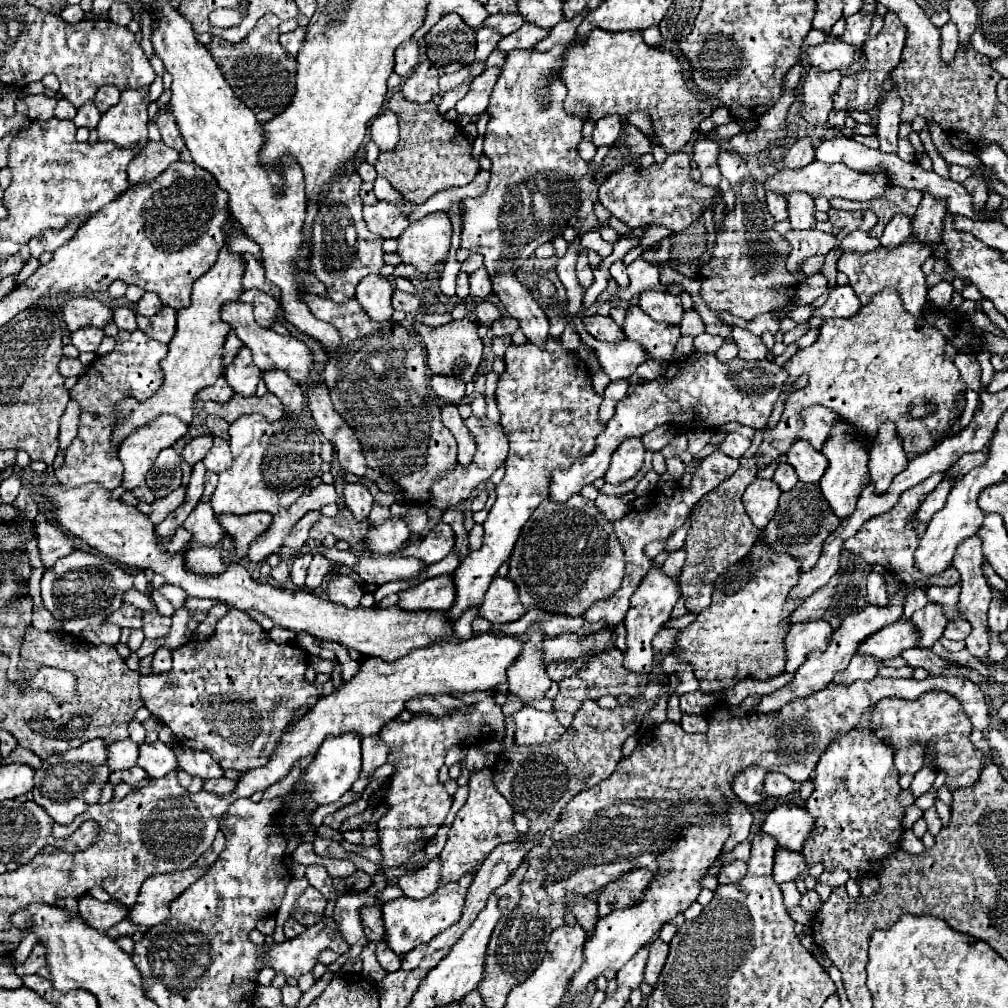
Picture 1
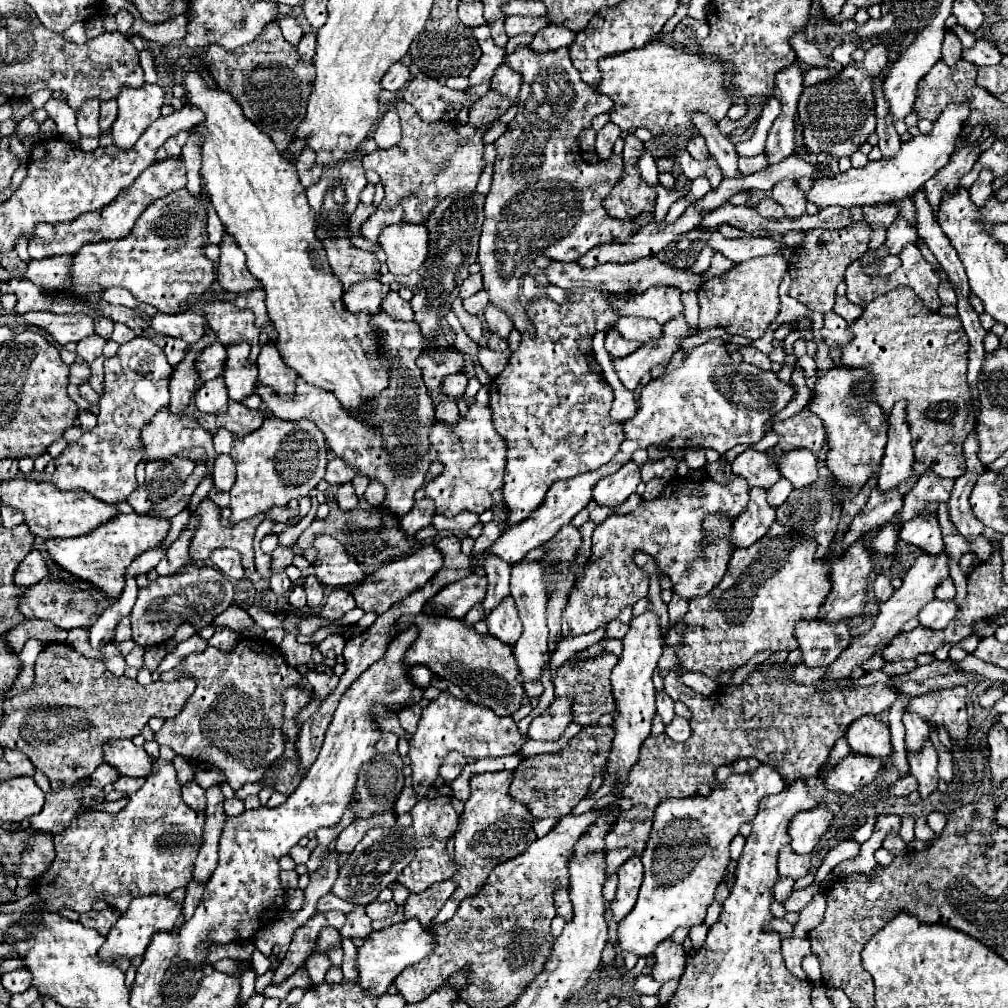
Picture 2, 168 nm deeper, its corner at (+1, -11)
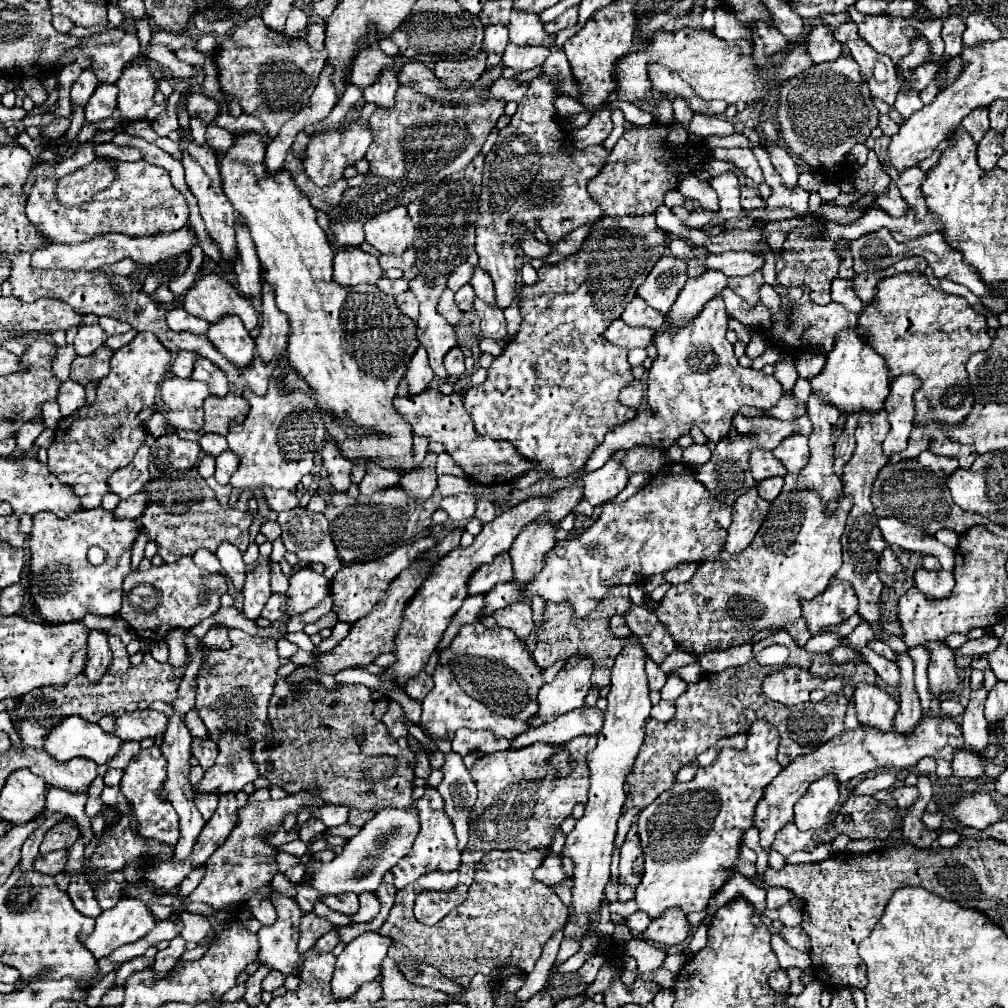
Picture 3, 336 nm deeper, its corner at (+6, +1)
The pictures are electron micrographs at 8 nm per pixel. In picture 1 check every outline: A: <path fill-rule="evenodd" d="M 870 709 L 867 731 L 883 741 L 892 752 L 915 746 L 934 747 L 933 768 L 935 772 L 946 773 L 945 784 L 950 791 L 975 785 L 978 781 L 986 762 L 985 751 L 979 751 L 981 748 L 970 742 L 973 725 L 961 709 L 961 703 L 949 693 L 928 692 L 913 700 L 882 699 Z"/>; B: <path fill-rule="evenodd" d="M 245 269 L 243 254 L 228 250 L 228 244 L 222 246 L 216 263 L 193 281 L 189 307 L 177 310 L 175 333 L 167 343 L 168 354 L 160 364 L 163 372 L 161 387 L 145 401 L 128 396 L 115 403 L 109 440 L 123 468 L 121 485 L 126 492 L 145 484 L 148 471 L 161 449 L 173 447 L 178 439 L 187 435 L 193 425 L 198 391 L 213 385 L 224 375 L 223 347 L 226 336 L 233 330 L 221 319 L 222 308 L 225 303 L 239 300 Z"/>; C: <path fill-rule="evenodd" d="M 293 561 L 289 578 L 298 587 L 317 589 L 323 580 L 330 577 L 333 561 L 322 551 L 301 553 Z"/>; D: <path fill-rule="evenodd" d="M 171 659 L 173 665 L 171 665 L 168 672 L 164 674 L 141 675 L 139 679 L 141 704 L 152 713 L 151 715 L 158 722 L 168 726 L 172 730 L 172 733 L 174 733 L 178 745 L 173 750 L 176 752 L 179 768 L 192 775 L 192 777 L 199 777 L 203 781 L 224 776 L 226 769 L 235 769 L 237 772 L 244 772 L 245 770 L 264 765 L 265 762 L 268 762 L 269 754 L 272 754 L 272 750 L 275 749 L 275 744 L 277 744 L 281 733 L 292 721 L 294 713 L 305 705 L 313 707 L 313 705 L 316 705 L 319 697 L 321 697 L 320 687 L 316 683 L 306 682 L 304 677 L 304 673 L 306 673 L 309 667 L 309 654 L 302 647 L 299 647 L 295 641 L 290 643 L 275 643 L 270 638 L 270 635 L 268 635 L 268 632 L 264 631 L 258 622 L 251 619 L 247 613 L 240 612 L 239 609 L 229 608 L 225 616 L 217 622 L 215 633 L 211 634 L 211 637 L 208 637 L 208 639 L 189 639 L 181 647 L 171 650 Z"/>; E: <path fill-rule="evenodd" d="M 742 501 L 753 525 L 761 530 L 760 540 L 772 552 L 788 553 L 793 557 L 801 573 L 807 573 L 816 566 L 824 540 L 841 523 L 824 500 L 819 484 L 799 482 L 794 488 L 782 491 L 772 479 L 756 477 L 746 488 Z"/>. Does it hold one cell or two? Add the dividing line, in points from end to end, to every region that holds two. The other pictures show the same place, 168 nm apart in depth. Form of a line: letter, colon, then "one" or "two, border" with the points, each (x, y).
A: one
B: two, border (190, 427), (175, 415), (160, 415), (149, 424), (138, 427), (116, 449)
C: two, border (313, 552), (311, 561), (306, 569), (304, 586)
D: two, border (178, 745), (205, 750), (224, 770)
E: two, border (783, 491), (780, 494), (773, 516), (761, 530)

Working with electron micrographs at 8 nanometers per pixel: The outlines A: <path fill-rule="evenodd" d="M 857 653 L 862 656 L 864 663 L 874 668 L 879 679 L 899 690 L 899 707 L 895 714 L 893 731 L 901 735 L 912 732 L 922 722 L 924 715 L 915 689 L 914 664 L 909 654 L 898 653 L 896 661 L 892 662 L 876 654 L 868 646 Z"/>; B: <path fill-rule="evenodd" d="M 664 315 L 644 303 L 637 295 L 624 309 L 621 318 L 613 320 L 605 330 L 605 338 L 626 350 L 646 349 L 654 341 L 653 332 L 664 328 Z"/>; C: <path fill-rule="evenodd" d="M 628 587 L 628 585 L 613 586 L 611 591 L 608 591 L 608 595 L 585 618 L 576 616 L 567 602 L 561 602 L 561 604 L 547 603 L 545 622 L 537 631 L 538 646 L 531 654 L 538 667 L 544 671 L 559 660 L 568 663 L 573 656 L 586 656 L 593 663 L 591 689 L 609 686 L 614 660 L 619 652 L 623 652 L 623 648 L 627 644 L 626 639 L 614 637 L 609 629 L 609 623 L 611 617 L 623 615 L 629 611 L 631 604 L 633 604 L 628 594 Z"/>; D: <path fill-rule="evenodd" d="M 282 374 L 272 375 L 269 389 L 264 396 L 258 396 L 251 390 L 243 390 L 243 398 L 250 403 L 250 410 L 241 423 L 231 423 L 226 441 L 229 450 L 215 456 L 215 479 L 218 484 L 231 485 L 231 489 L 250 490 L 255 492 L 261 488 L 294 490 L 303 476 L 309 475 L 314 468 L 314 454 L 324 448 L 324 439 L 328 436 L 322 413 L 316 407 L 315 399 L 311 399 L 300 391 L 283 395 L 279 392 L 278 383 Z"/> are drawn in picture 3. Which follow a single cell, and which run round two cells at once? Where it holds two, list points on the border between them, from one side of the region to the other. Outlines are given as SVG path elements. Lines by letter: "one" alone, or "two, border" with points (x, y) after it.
A: two, border (896, 661), (895, 663), (900, 673), (898, 680), (899, 689)
B: two, border (620, 319), (633, 326), (645, 326), (655, 330)
C: one
D: two, border (229, 449), (239, 460), (237, 468), (228, 480), (229, 484)

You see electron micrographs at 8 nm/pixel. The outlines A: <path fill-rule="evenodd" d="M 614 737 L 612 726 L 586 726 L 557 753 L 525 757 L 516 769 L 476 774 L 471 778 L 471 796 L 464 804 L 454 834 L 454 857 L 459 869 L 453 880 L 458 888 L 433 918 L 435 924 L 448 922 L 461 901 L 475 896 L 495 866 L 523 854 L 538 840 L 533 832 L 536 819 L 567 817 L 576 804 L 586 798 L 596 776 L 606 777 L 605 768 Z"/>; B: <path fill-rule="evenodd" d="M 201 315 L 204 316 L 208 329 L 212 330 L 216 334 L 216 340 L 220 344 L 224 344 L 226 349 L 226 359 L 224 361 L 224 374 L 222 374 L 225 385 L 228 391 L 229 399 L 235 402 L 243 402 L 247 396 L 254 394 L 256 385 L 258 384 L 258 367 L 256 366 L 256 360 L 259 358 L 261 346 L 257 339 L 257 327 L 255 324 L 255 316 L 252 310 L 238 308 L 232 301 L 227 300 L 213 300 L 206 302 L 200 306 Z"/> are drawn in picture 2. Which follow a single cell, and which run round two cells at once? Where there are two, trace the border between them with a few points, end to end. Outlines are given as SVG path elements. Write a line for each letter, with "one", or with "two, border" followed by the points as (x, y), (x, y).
A: two, border (515, 769), (509, 785), (509, 795), (524, 803), (535, 819)
B: two, border (224, 344), (245, 338), (251, 346), (249, 359), (255, 363)

